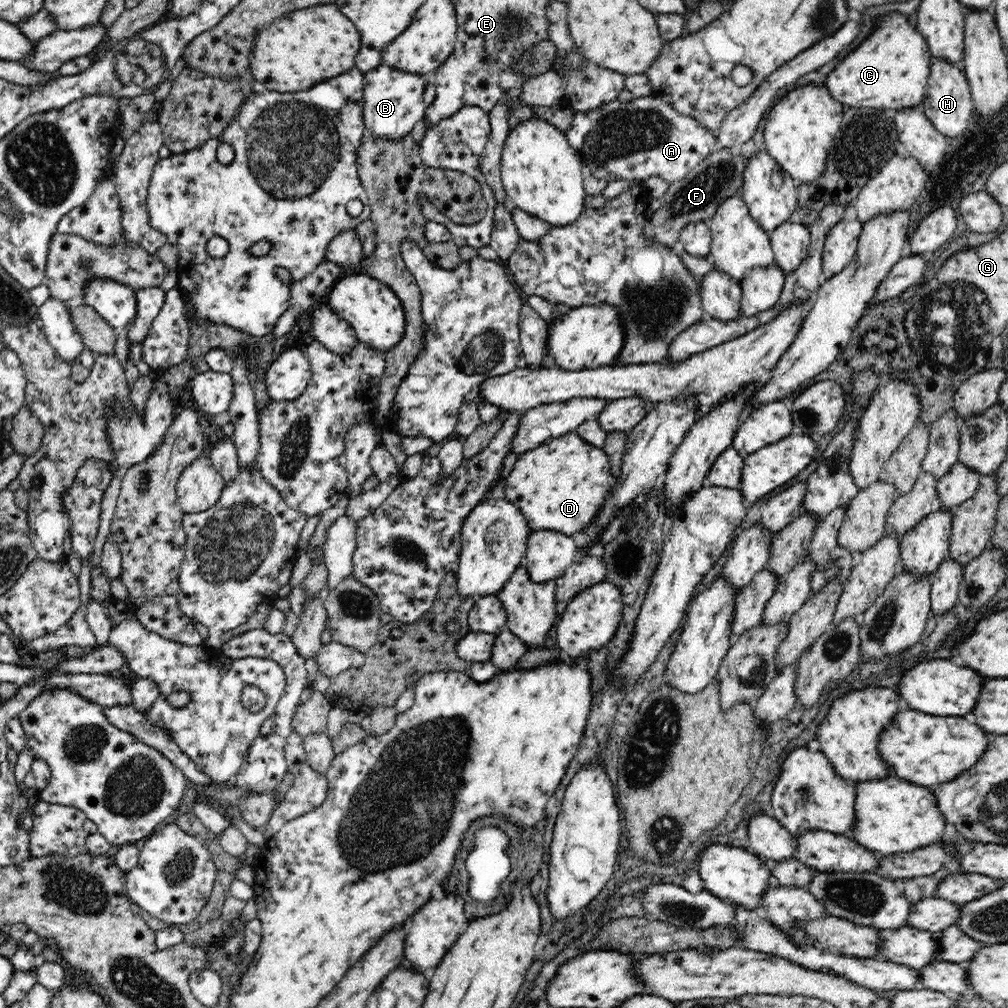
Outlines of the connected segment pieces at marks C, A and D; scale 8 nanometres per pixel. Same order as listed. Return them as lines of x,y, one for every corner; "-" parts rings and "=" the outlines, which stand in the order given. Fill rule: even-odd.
890,14
890,16
882,18
878,30
872,32
856,50
845,56
845,59
836,65
836,68
822,80
820,85
828,89
828,93
834,98
834,101
849,106
849,108
868,107
897,110
897,112
914,109
919,107
924,98
931,71
931,59
928,43
917,31
913,20
904,18
902,14
=
654,95
636,97
627,103
616,99
586,112
576,112
565,135
570,146
577,150
578,158
581,159
587,196
602,195
606,188
606,180
597,173
610,174
608,178
612,181
626,179
643,183
647,178
660,177
666,182
673,183
684,178
695,166
720,147
716,131
710,130
692,116
680,114
669,104
662,102
660,97
=
575,432
551,438
522,453
504,478
505,500
522,511
533,531
552,530
566,536
584,532
614,486
608,455

